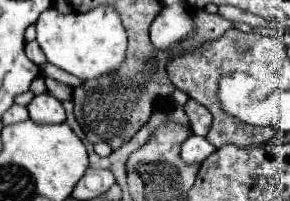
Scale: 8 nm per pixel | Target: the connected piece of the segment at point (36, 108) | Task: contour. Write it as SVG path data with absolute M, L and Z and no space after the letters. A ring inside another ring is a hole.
M47 92L35 96L31 100L31 104L27 106L27 110L29 110L29 118L37 124L61 124L61 122L65 122L65 110L63 110L61 102Z

